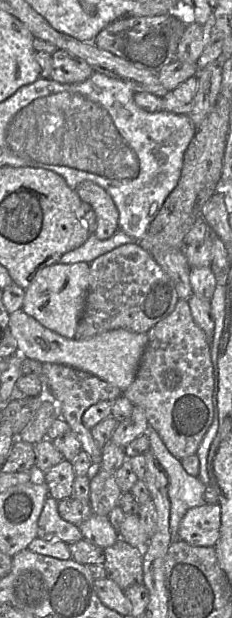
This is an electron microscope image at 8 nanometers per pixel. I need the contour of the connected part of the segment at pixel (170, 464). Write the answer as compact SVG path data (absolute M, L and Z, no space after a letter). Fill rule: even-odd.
M148 426L147 434L150 441L149 450L167 476L167 493L170 502L169 527L172 539L177 539L179 538L179 525L185 513L189 509L205 503L206 487L200 482L201 471L199 471L198 477L188 474L153 428Z

